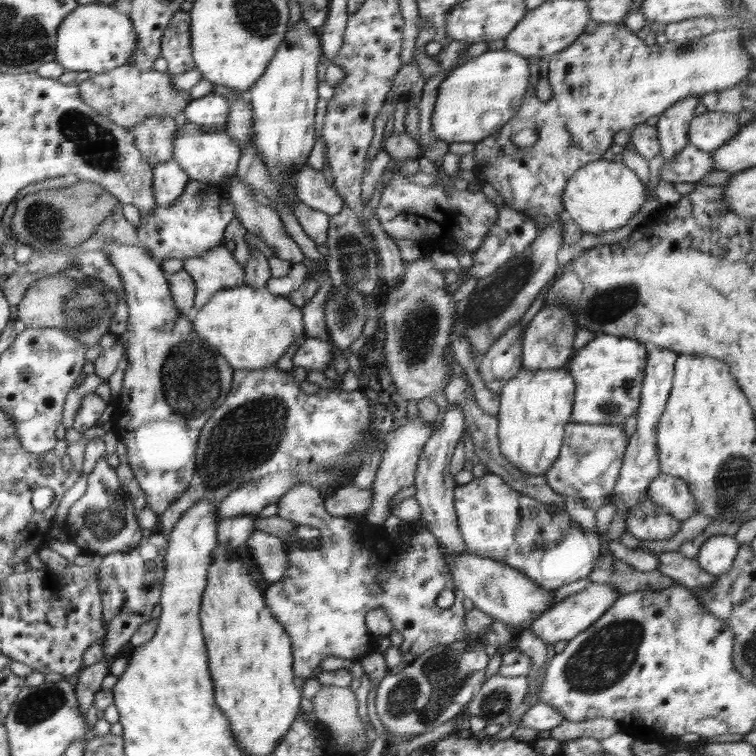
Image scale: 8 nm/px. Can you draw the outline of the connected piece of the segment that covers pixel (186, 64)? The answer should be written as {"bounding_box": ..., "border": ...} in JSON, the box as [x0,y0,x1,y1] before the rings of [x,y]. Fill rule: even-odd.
{"bounding_box":[160,11,195,74],"border":[[[188,11],[175,12],[160,40],[167,70],[173,74],[182,74],[195,68],[190,45],[190,26]]]}

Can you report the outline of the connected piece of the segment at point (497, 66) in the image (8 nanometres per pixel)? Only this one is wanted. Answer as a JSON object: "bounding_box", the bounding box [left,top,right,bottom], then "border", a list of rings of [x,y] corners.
{"bounding_box":[431,50,530,143],"border":[[[508,50],[486,51],[456,67],[440,83],[431,116],[435,136],[447,143],[477,143],[500,130],[520,110],[530,85],[530,58]]]}

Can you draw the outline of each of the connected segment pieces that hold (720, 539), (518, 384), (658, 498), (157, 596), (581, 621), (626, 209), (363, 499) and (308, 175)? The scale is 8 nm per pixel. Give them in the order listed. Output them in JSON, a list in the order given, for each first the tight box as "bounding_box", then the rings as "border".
[{"bounding_box":[695,536,740,576],"border":[[[712,536],[700,547],[695,558],[704,571],[720,576],[732,567],[738,550],[740,545],[735,536]]]},{"bounding_box":[497,367,576,476],"border":[[[566,367],[532,371],[520,369],[500,390],[497,414],[500,451],[512,465],[545,476],[560,454],[566,425],[570,422],[576,383]]]},{"bounding_box":[647,473,698,521],"border":[[[664,473],[652,479],[648,486],[647,498],[662,506],[662,511],[670,513],[681,521],[690,518],[698,508],[694,495],[690,493],[688,482]]]},{"bounding_box":[75,533,168,715],"border":[[[155,533],[132,549],[103,556],[99,564],[99,585],[102,587],[103,613],[107,625],[107,638],[102,642],[104,659],[84,666],[75,684],[84,715],[93,704],[93,697],[101,689],[102,680],[109,673],[115,654],[130,641],[134,632],[144,623],[157,621],[161,614],[161,592],[165,573],[168,535]]]},{"bounding_box":[530,582,621,644],"border":[[[589,582],[581,592],[566,597],[564,600],[555,603],[548,611],[544,611],[540,617],[532,622],[530,629],[538,637],[542,637],[542,641],[546,644],[555,644],[559,640],[569,641],[593,622],[596,622],[610,608],[611,604],[614,604],[614,600],[621,595],[620,591],[616,587],[612,587],[610,583]]]},{"bounding_box":[562,159,646,234],"border":[[[600,159],[576,170],[566,183],[562,204],[564,215],[572,219],[584,233],[604,234],[622,228],[646,202],[646,187],[623,162]]]},{"bounding_box":[325,484,372,518],"border":[[[354,484],[335,488],[330,498],[325,500],[325,510],[335,517],[349,518],[353,515],[364,517],[372,505],[372,490],[360,490]]]},{"bounding_box":[294,164,347,217],"border":[[[308,164],[296,172],[294,183],[296,183],[294,190],[297,198],[316,212],[326,213],[331,217],[347,206],[344,197],[334,186],[326,182],[322,171],[316,170]]]}]

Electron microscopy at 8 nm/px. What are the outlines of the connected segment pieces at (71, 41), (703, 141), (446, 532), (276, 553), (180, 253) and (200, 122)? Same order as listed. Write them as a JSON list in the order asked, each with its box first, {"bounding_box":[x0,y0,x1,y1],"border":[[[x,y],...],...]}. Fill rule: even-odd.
[{"bounding_box":[55,2,138,75],"border":[[[100,2],[80,4],[80,10],[76,10],[76,14],[70,13],[68,22],[64,22],[64,26],[60,26],[60,50],[56,50],[55,53],[60,54],[60,58],[55,58],[55,61],[68,71],[85,71],[91,75],[107,73],[110,70],[129,65],[136,52],[136,44],[138,44],[138,34],[134,30],[129,15],[118,13],[111,4]]]},{"bounding_box":[688,111,741,151],"border":[[[706,111],[694,116],[688,124],[688,144],[712,151],[724,146],[724,142],[730,142],[740,132],[741,126],[737,113]]]},{"bounding_box":[413,404,465,551],"border":[[[449,404],[447,412],[441,416],[441,425],[437,428],[432,436],[426,441],[416,466],[414,486],[416,494],[413,496],[420,505],[421,518],[426,520],[426,528],[437,539],[437,543],[444,547],[444,551],[464,551],[459,528],[457,514],[454,510],[454,489],[457,485],[453,476],[450,474],[449,464],[451,455],[460,437],[465,430],[464,428],[464,409],[459,408],[459,404]]]},{"bounding_box":[245,531,288,584],"border":[[[256,531],[245,543],[246,554],[262,574],[262,578],[271,584],[278,582],[288,564],[287,553],[284,551],[284,540],[264,531]]]},{"bounding_box":[136,179,235,260],"border":[[[190,179],[184,188],[184,194],[180,194],[179,200],[176,200],[172,206],[168,208],[157,206],[152,214],[140,214],[140,226],[136,227],[137,239],[142,242],[144,248],[148,248],[150,256],[156,260],[202,257],[208,250],[226,242],[226,227],[235,217],[235,206],[229,201],[228,196],[229,192],[223,184]]]},{"bounding_box":[183,92,230,133],"border":[[[212,92],[198,99],[192,99],[183,112],[192,125],[224,133],[230,116],[230,105],[226,97]]]}]

